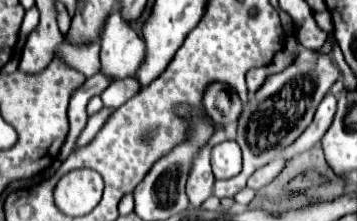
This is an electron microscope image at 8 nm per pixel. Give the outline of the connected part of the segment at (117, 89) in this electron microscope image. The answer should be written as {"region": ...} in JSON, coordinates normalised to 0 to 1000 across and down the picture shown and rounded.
{"region":[[[339,357],[339,367],[317,367],[289,421],[283,421],[283,457],[294,484],[328,493],[339,484],[350,457],[361,457],[361,439],[373,439],[389,412],[389,385],[378,357]]]}

